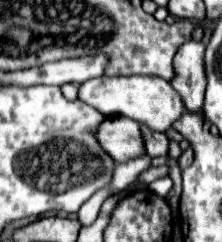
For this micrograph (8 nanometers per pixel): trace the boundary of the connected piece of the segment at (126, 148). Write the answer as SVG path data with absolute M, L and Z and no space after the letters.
M106 118L98 128L98 140L102 148L116 160L128 162L146 154L140 124L130 118Z

